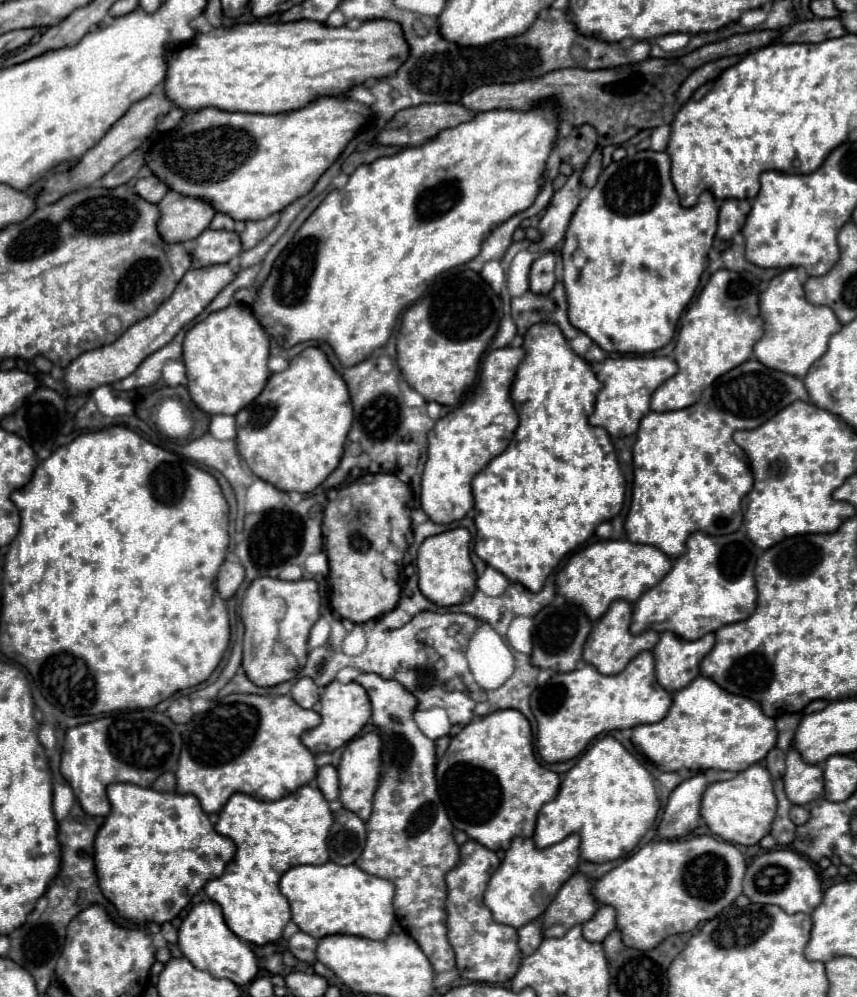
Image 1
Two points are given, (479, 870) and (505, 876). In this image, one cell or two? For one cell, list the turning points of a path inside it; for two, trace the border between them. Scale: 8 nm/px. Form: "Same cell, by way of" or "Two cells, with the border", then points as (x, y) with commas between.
Two cells, with the border (501, 861), (500, 866), (492, 875), (484, 895), (484, 903), (492, 914)

